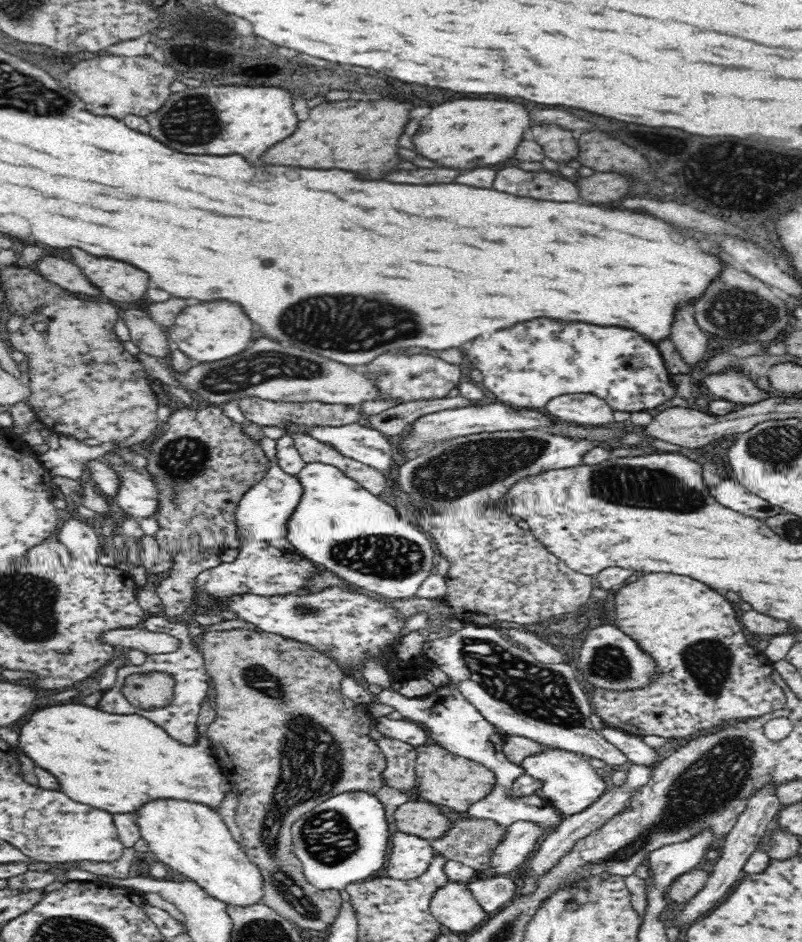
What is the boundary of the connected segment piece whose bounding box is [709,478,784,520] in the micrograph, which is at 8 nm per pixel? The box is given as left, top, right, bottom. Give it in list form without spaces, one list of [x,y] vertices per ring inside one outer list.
[[[720,479],[718,484],[710,485],[710,493],[714,495],[718,502],[740,514],[758,520],[782,514],[777,506],[770,504],[768,501],[760,498],[757,494],[744,488],[736,479]]]

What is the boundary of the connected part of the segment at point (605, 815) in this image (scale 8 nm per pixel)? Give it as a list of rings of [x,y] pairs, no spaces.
[[[632,765],[626,772],[626,782],[624,784],[613,787],[610,786],[609,789],[600,795],[598,800],[588,806],[586,810],[580,810],[576,814],[570,816],[565,816],[545,838],[539,843],[538,850],[534,857],[530,860],[530,866],[526,876],[524,878],[524,886],[522,886],[521,893],[526,893],[526,895],[531,893],[531,890],[536,885],[536,878],[542,876],[544,872],[548,872],[550,867],[557,864],[557,860],[564,856],[571,848],[575,845],[575,842],[582,837],[588,836],[593,830],[596,830],[599,826],[602,826],[609,818],[619,815],[627,806],[631,797],[631,792],[640,785],[648,782],[650,778],[650,772],[654,770],[655,766],[644,767],[639,765]]]

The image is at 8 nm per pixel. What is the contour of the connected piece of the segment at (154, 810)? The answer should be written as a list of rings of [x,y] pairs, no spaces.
[[[155,801],[143,807],[136,816],[141,838],[148,842],[156,858],[200,887],[213,900],[223,902],[226,908],[250,908],[264,904],[265,881],[258,866],[232,838],[222,816],[208,806]]]

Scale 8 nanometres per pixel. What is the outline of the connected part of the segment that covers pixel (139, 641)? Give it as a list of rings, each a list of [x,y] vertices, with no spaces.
[[[144,625],[106,632],[102,639],[108,641],[110,645],[120,644],[126,648],[126,651],[140,650],[147,656],[171,653],[179,647],[179,640],[174,636],[164,632],[150,632]]]

